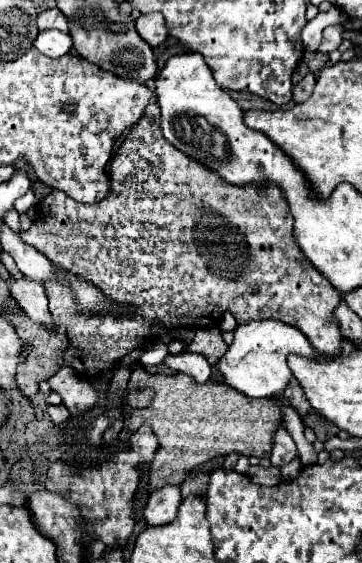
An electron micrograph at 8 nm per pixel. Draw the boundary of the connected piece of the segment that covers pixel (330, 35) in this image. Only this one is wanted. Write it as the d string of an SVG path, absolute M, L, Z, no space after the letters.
M333 25L333 27L327 27L323 31L323 41L319 45L319 51L321 53L331 53L335 51L339 45L341 45L341 33L343 33L343 27L341 25Z

